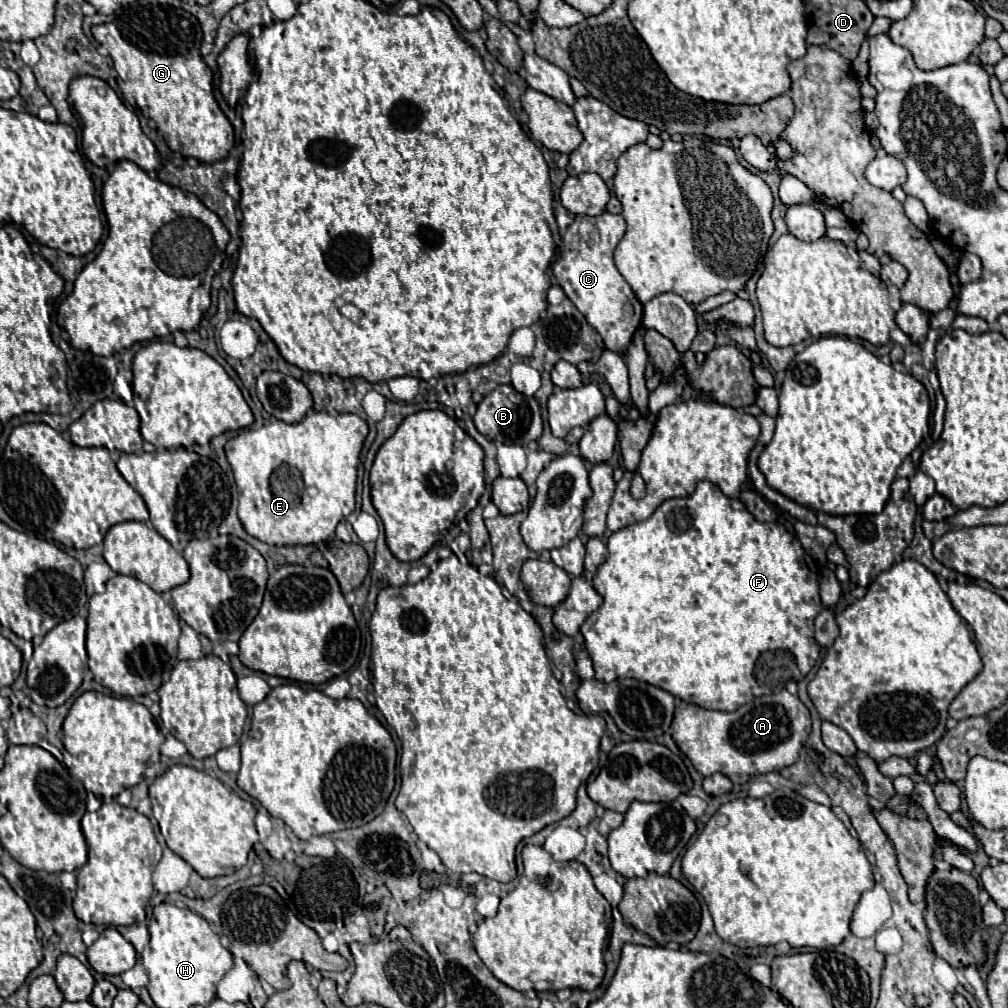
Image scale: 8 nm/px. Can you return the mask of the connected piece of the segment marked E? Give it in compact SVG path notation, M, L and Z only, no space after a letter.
M311 412L307 414L301 422L295 422L295 424L287 424L287 422L269 422L257 430L243 429L235 438L231 438L227 444L225 444L225 454L227 454L227 460L233 468L233 474L235 474L235 482L237 482L237 488L239 488L239 518L241 518L241 524L243 528L259 538L261 542L265 544L319 544L323 540L327 540L329 536L335 534L335 526L345 520L353 510L355 510L355 482L357 482L357 462L360 462L361 446L363 446L363 440L367 436L367 422L361 420L357 414L337 414L337 416L331 416L327 412Z

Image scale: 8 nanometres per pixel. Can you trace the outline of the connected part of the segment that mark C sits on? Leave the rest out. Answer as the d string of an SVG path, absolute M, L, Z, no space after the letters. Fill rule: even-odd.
M603 212L599 216L577 216L575 222L567 228L565 236L561 238L559 254L553 264L555 282L565 290L567 298L575 304L575 308L585 316L591 328L595 328L607 350L623 352L627 350L633 334L641 326L643 308L637 302L633 290L619 274L613 262L613 250L625 234L625 220L619 214ZM587 220L591 230L581 234L581 222Z

